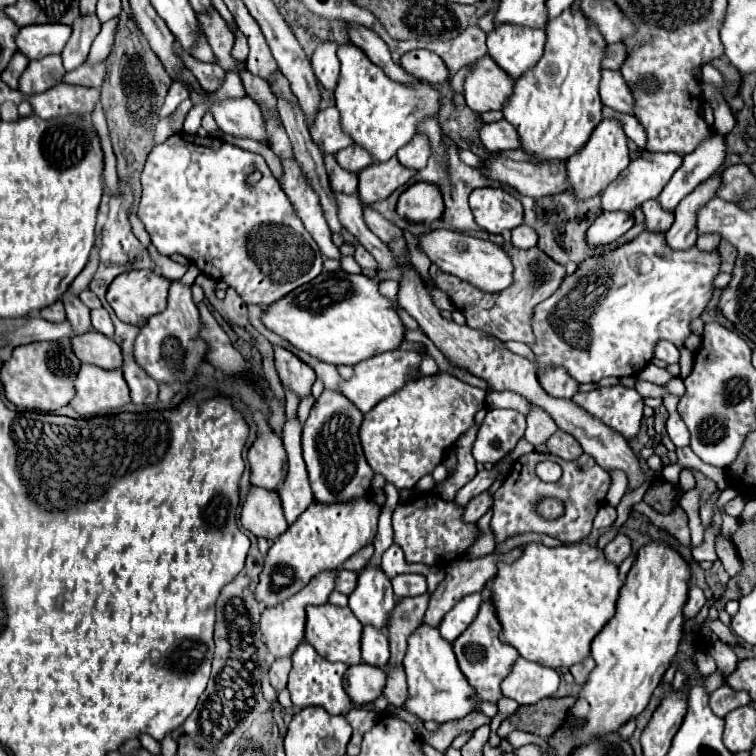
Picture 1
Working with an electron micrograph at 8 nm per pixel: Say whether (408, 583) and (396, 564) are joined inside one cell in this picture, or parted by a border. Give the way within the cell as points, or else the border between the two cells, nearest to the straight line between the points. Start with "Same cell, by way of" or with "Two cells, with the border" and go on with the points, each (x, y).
Two cells, with the border (391, 579), (395, 578), (396, 576), (399, 576), (400, 574), (422, 574), (423, 576), (425, 576), (427, 591)

